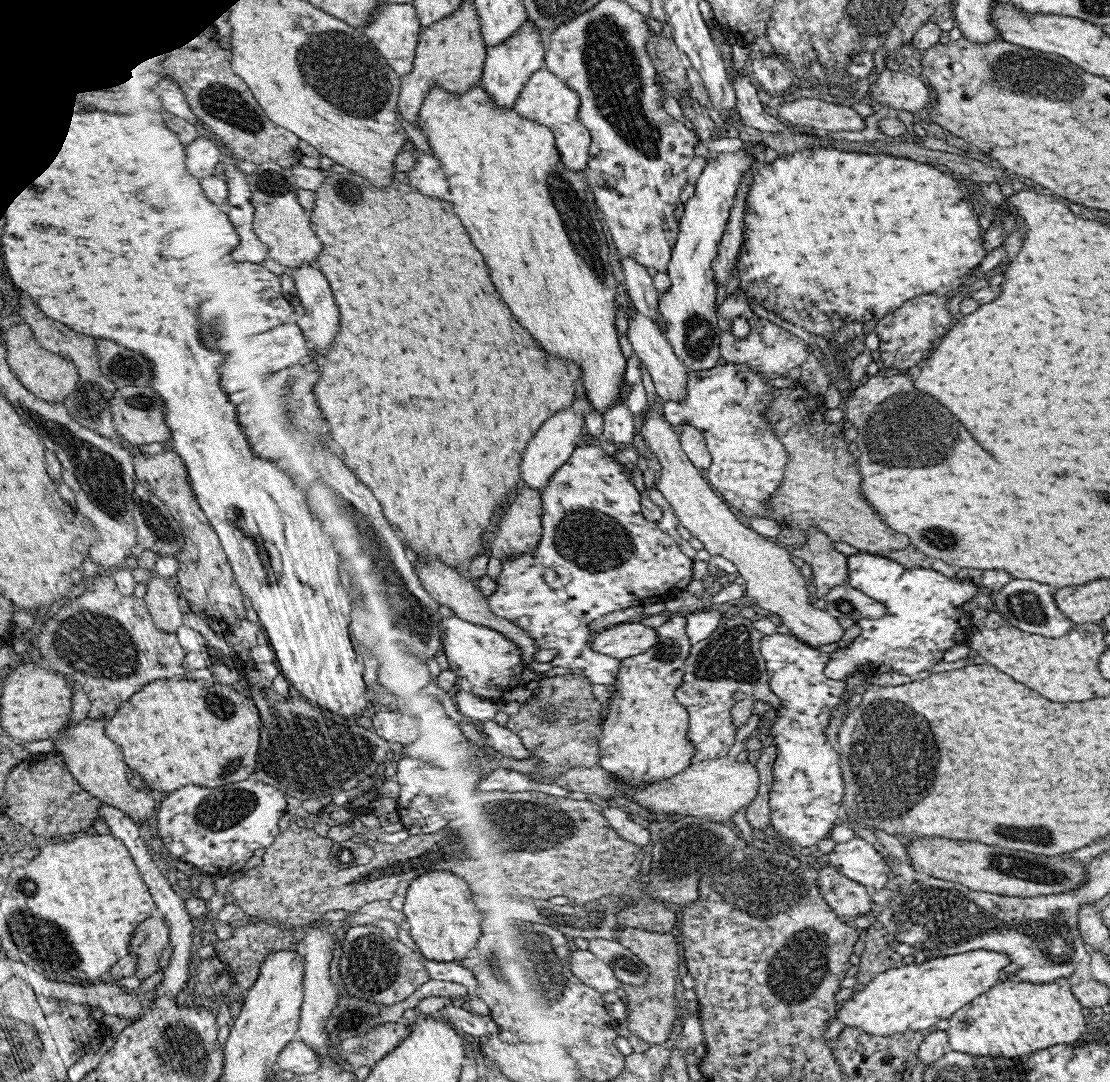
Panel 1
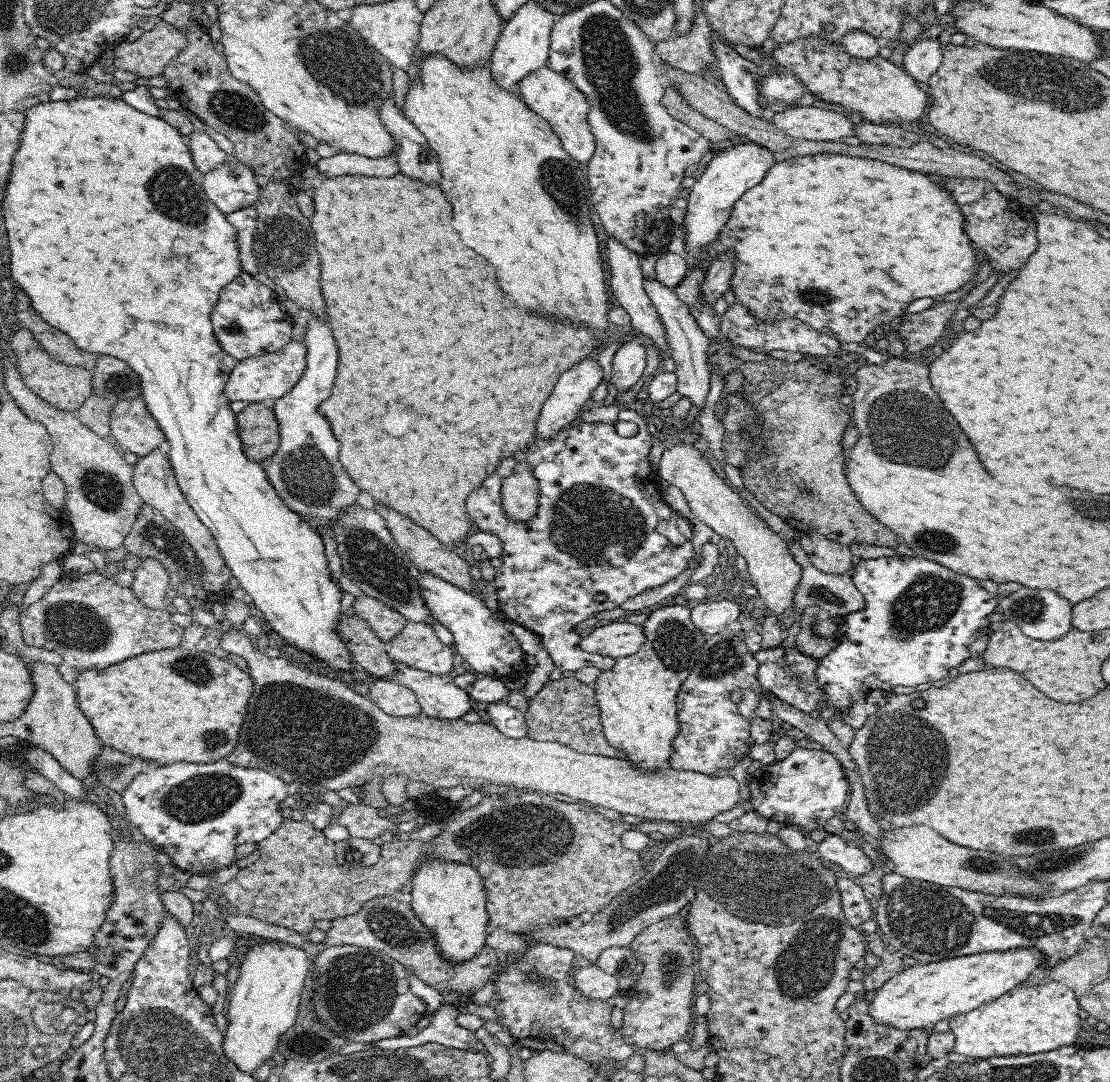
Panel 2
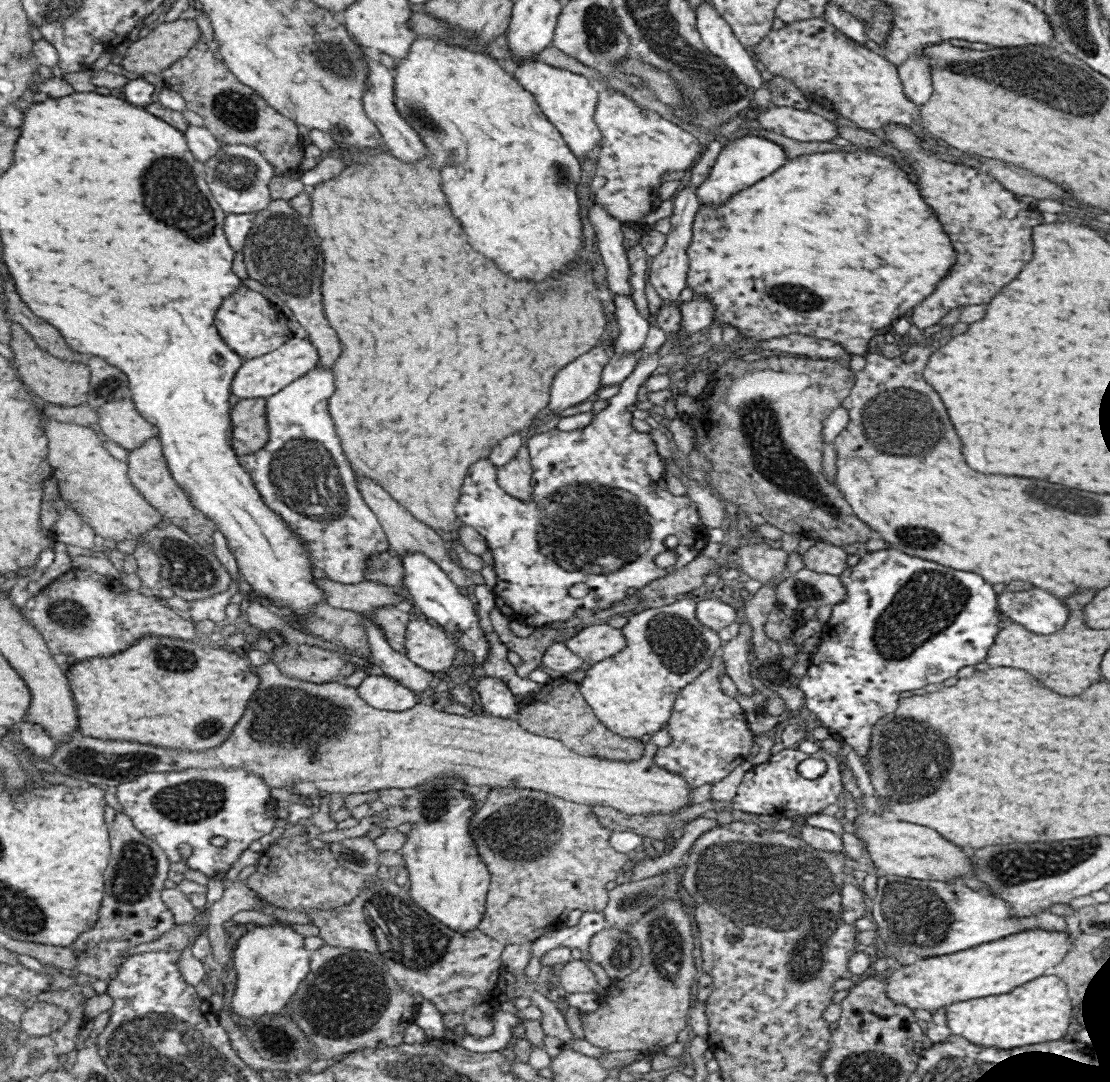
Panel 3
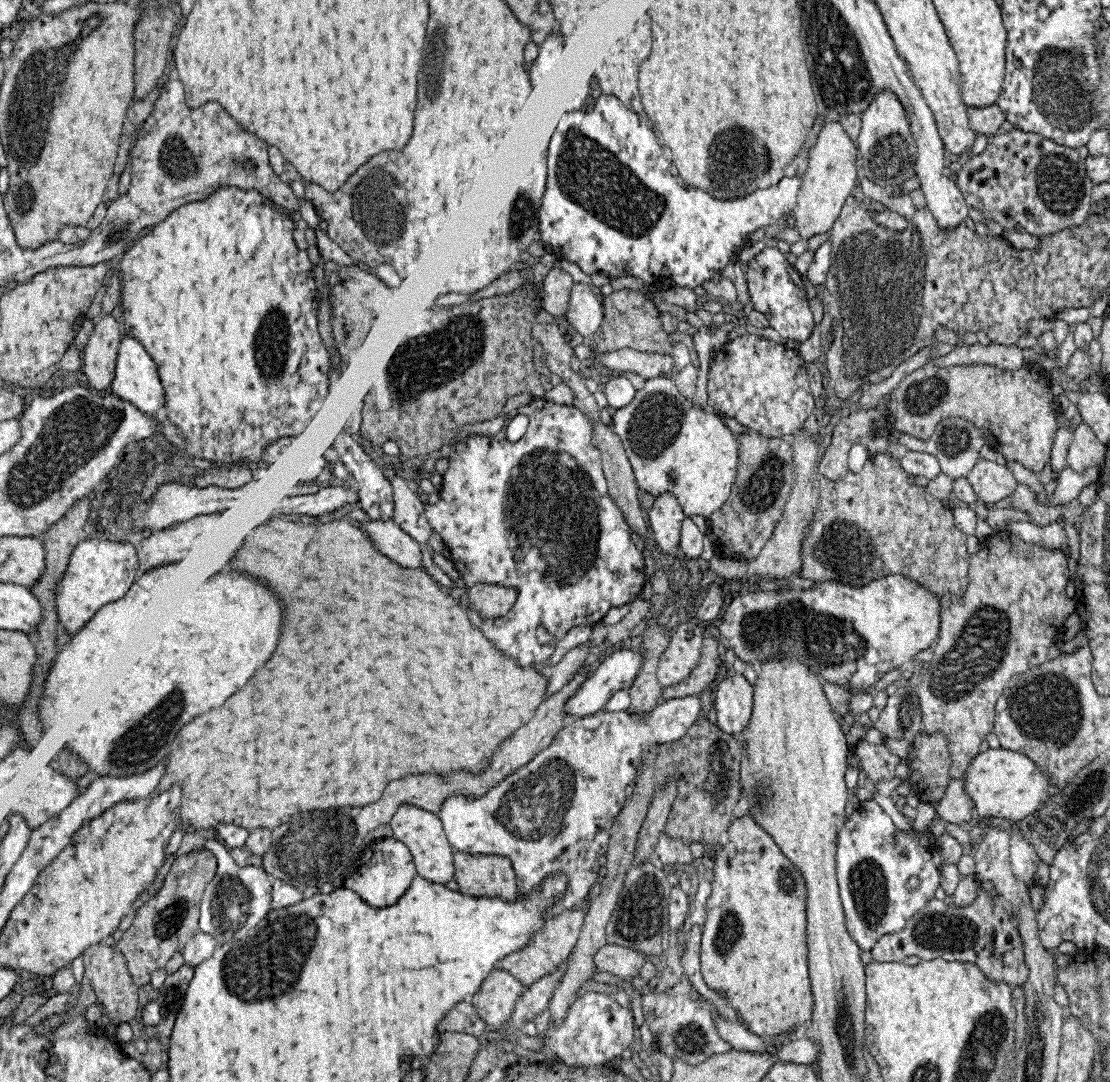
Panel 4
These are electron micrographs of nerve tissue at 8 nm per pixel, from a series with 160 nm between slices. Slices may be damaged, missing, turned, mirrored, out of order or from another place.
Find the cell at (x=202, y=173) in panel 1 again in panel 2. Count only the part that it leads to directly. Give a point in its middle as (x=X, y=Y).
(x=208, y=155)

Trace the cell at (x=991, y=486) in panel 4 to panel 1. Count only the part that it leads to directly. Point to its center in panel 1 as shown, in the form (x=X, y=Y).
(x=590, y=972)

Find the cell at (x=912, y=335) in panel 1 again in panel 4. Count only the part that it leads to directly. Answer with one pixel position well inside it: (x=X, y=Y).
(x=178, y=157)

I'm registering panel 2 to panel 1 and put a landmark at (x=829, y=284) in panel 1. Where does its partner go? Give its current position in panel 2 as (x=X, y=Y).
(x=840, y=277)

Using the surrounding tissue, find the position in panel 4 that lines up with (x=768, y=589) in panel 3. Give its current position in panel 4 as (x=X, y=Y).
(x=595, y=337)

